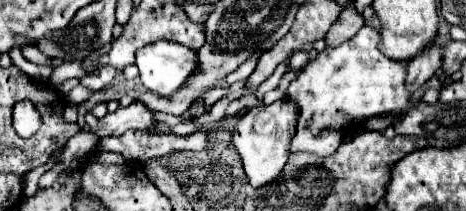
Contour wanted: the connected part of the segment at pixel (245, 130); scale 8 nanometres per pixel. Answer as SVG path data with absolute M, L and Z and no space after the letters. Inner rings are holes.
M282 98L270 106L256 106L238 120L232 140L244 162L248 182L254 188L264 188L270 182L280 178L284 164L290 156L290 142L296 132L298 112L300 112L300 108L298 108L298 104L294 104L294 100Z

